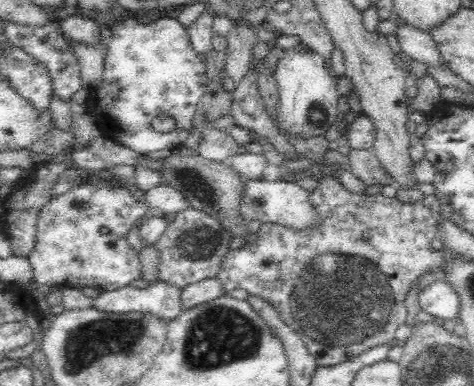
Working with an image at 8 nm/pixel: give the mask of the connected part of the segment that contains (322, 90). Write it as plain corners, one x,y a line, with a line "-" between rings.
298,43
286,48
273,71
279,89
285,133
283,136
295,137
324,137
335,124
337,114
341,111
336,91
334,74
329,73
325,59
314,47

